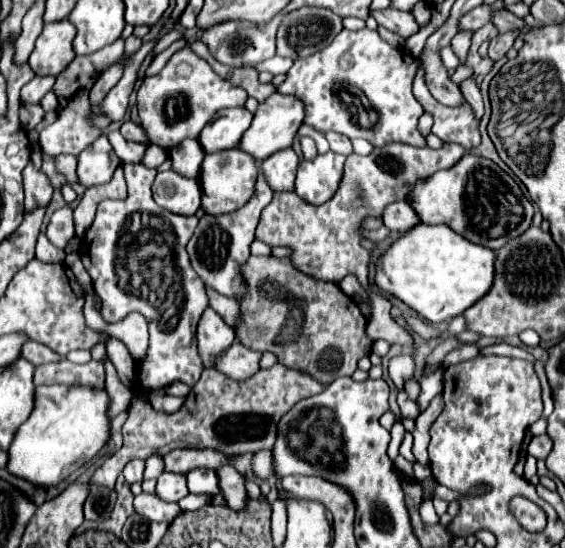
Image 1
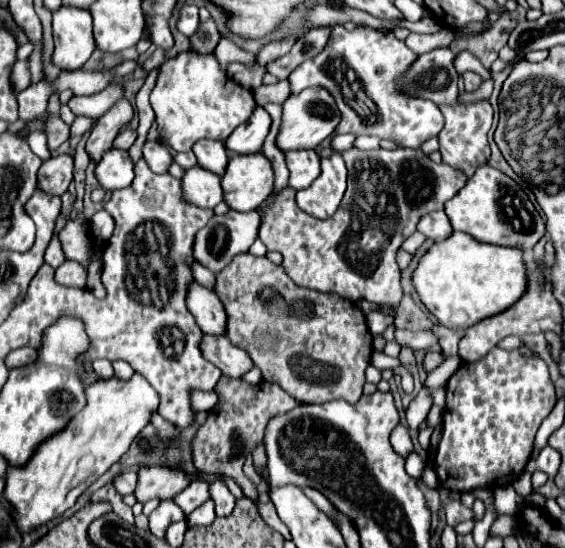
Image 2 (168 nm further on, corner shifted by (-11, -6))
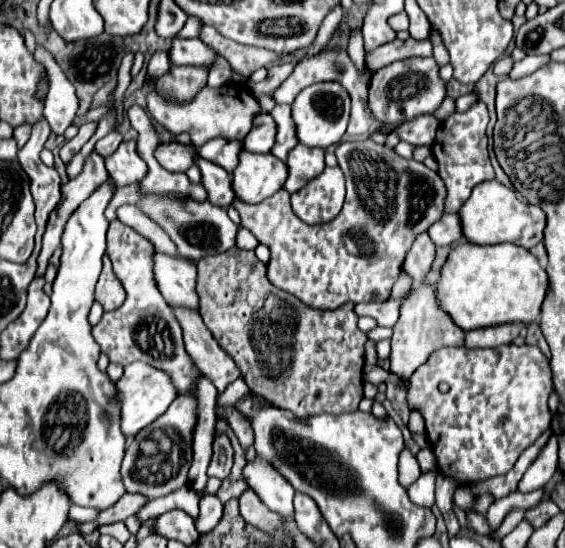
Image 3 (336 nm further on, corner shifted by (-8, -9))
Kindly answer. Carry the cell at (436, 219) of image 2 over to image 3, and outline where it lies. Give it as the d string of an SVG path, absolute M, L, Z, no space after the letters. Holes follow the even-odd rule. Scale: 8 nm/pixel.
M443 214L427 232L429 232L431 240L435 242L435 246L455 244L463 236L461 218L459 218L459 214Z

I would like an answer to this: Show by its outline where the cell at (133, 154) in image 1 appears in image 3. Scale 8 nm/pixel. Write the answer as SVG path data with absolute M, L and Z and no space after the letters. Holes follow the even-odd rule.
M179 142L161 144L155 152L155 158L169 172L185 172L197 160L197 146L193 146L193 144L185 146Z

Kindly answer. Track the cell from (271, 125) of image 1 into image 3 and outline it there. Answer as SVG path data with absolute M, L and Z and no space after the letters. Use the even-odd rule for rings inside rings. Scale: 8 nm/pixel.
M317 82L311 84L309 88L303 88L293 106L293 120L297 124L297 138L305 146L319 146L319 148L329 148L333 144L339 144L347 124L349 124L349 112L351 112L351 100L345 88L337 82Z

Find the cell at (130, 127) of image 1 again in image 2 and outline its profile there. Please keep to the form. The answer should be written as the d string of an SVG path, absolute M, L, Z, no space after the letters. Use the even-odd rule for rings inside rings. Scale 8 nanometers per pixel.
M122 129L120 133L118 133L118 137L114 139L114 147L116 149L124 149L124 151L128 151L130 147L132 147L132 143L136 141L136 137L138 137L138 133L134 131L134 129Z

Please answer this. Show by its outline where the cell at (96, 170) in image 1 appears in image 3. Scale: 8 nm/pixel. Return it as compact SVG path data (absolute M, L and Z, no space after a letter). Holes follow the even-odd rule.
M135 140L123 142L121 148L117 148L117 152L113 156L105 158L105 166L107 166L111 180L117 186L139 182L145 178L145 172L147 172L147 164L141 162L141 156L137 156Z

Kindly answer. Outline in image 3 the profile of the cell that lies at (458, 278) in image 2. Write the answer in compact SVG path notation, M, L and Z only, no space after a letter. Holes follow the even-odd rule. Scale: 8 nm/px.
M471 242L451 250L437 284L437 298L457 326L463 330L499 324L533 324L539 320L541 304L549 292L549 276L539 260L515 244L477 246Z

